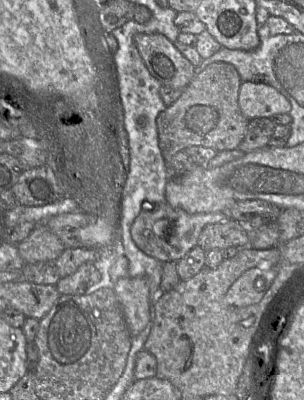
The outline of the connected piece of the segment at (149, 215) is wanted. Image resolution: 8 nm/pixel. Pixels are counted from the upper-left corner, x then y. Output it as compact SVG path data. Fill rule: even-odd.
M148 201L143 203L143 210L133 221L130 233L136 246L146 255L165 262L178 262L197 246L202 230L210 224L232 220L227 212L189 214L172 207L168 202L154 206Z

